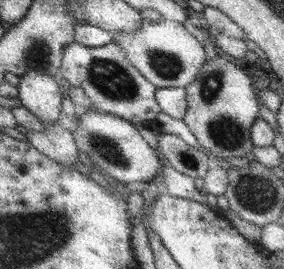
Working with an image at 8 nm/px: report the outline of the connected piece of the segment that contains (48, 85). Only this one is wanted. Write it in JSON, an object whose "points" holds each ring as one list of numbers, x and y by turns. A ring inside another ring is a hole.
{"points":[[30,71,21,77,17,88,21,104,32,114,36,114,42,124,56,123,62,111,62,98,65,94,58,78]]}

